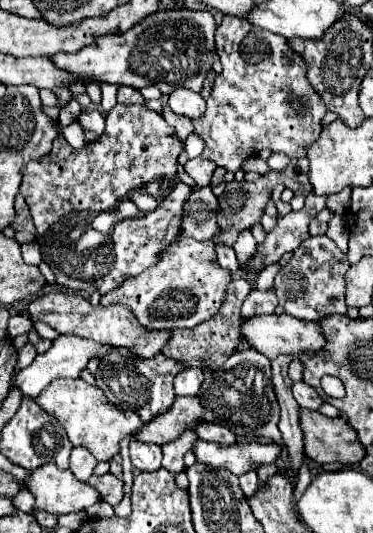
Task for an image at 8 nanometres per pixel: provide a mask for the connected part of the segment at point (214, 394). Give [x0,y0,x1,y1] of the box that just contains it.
[113,348,287,517]

